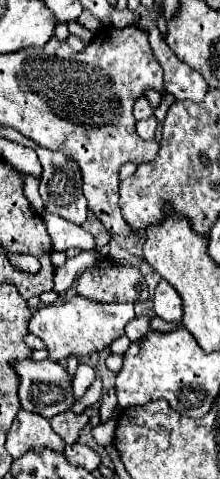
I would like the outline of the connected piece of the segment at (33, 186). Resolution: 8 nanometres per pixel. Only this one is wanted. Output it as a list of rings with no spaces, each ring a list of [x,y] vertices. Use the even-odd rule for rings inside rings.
[[[19,172],[19,174],[25,178],[25,198],[29,200],[31,208],[37,214],[41,214],[43,212],[43,200],[39,196],[39,178],[35,178],[31,174],[23,174],[23,172]]]

